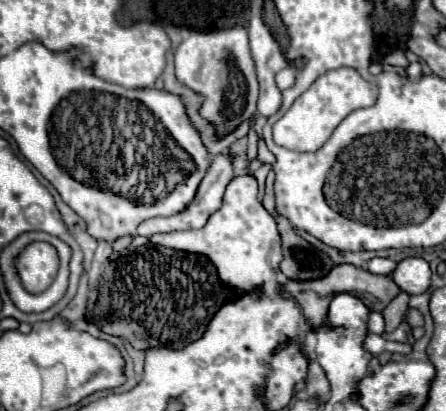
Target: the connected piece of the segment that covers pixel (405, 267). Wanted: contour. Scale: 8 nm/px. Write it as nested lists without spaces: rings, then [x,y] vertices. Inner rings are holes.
[[[404,258],[392,272],[394,282],[408,294],[420,294],[430,286],[430,266],[422,258]]]

